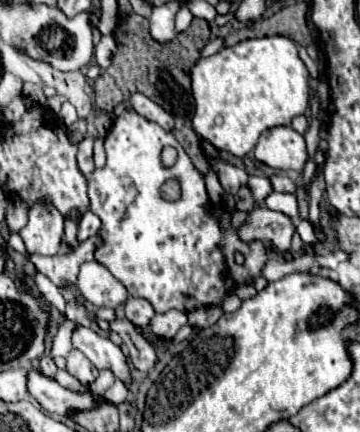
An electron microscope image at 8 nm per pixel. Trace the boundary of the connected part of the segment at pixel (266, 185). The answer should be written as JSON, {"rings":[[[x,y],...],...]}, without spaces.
{"rings":[[[250,176],[247,187],[260,207],[264,207],[264,200],[273,192],[269,178],[264,176]]]}

